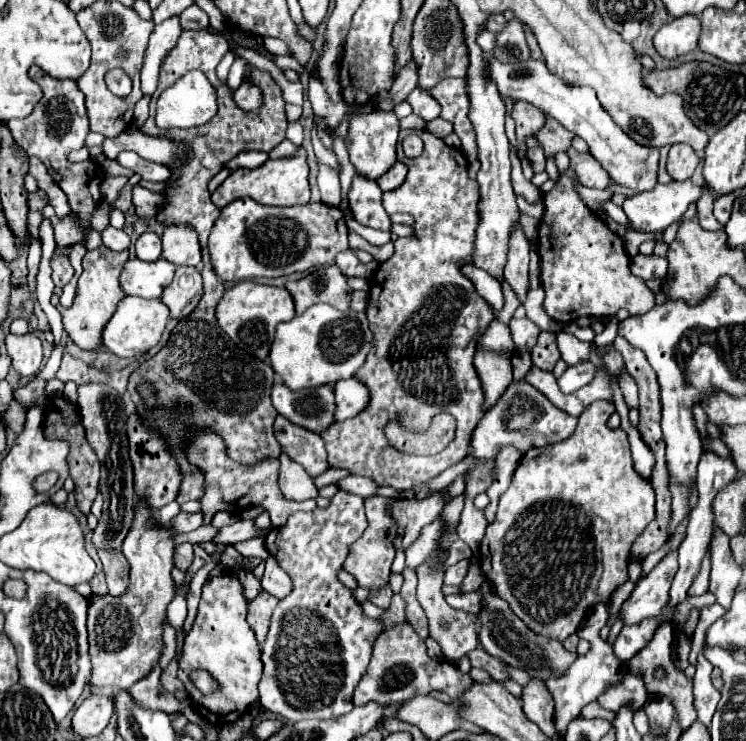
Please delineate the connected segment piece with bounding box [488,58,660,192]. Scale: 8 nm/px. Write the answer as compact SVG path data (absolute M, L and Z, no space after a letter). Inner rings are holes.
M490 60L488 74L496 80L496 86L502 96L512 100L526 100L536 106L546 116L558 120L566 130L574 132L582 140L586 140L590 154L600 162L600 166L608 172L608 176L624 188L644 192L658 184L658 148L646 148L634 142L614 120L612 116L600 106L594 90L570 86L556 74L546 68L542 60L526 60L518 64L500 64L498 60Z

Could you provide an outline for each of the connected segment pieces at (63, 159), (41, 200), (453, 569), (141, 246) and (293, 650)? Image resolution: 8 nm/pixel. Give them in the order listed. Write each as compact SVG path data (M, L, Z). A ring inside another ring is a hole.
M38 66L30 68L30 78L42 88L44 98L34 106L32 114L22 120L10 120L8 128L12 132L12 138L16 144L28 154L42 160L52 180L60 186L60 190L66 194L70 204L70 216L76 218L78 226L84 234L92 230L92 212L96 210L96 204L102 200L100 184L104 180L104 172L96 162L70 162L68 154L74 150L80 150L86 142L86 136L90 132L88 128L88 114L84 106L84 94L78 90L74 80L56 80L44 74ZM90 170L90 176L88 176Z
M44 190L28 192L28 208L30 208L32 212L40 212L46 204L48 204L48 196L46 196Z
M460 560L458 564L450 566L450 568L446 570L446 576L444 576L444 578L446 578L446 584L448 584L448 586L456 586L456 584L460 584L462 578L466 576L468 568L470 568L470 560Z
M144 232L136 240L136 256L140 260L158 260L162 254L162 242L154 232Z
M338 490L326 508L298 512L266 536L266 550L288 572L294 590L274 610L262 646L264 676L260 680L260 704L292 724L306 718L338 718L348 714L354 708L352 692L362 674L366 674L372 646L382 634L382 622L368 618L352 590L338 580L350 544L364 530L364 498Z

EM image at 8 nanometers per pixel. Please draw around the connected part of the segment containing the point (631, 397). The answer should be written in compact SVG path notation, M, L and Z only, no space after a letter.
M622 374L620 390L622 390L622 396L626 400L626 406L636 408L636 404L638 404L638 388L636 388L636 382L628 374Z

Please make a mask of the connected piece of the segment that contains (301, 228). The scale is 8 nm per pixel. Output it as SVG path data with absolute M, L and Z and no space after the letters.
M240 198L222 208L222 214L208 236L208 250L214 272L224 282L240 282L262 276L276 278L322 264L334 264L334 256L348 250L348 228L344 212L322 202L270 208L250 198Z

